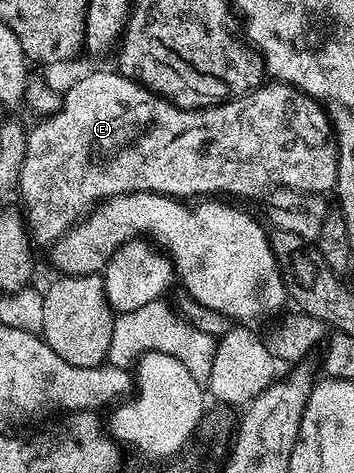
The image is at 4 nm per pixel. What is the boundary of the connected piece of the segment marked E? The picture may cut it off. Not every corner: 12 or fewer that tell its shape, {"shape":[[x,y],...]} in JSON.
{"shape":[[117,71],[26,134],[38,247],[125,193],[326,195],[330,117],[263,83],[181,109]]}

